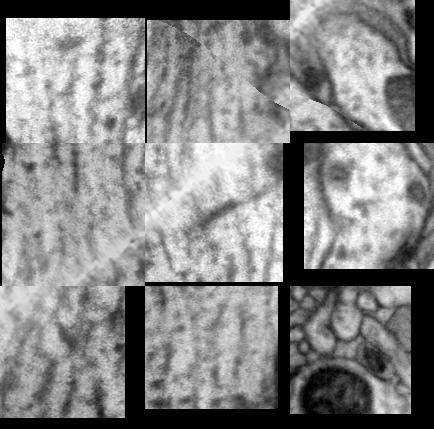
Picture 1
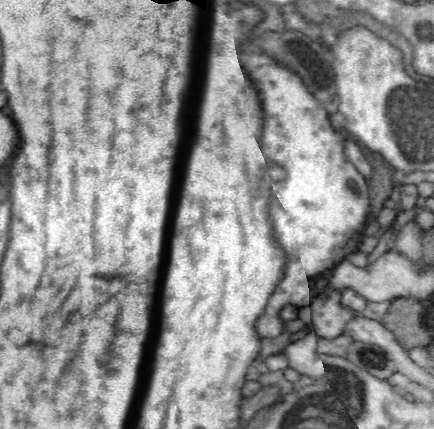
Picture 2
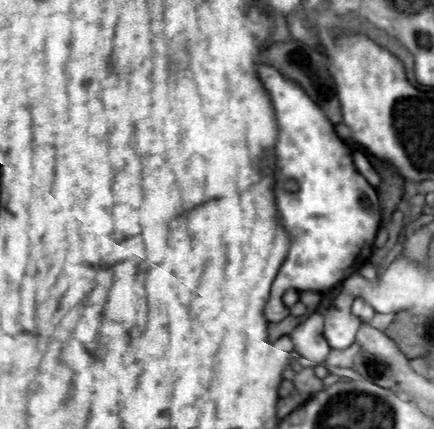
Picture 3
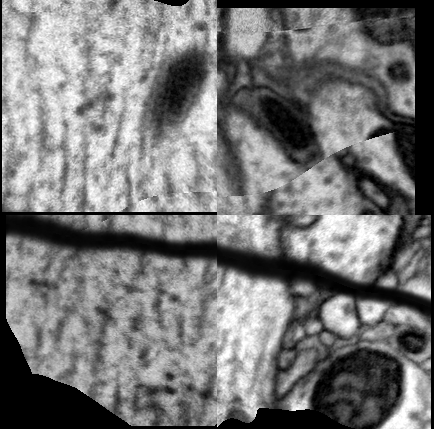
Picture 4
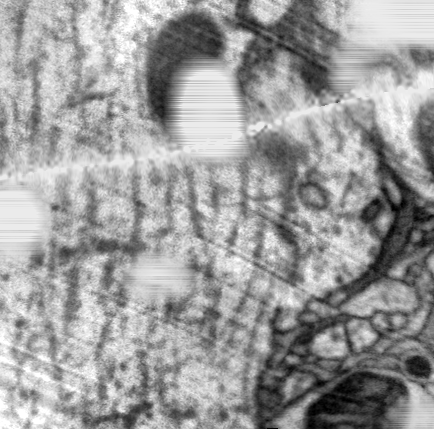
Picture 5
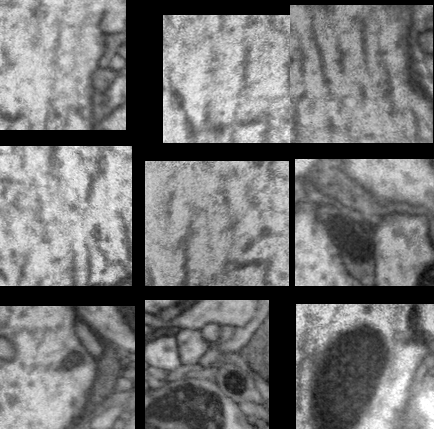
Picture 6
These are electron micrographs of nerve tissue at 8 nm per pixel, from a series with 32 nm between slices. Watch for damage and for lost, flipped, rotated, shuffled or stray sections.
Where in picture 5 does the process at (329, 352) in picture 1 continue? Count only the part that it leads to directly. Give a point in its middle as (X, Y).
(331, 345)

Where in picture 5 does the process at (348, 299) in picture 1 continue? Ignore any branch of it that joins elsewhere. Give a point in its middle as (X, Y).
(361, 331)

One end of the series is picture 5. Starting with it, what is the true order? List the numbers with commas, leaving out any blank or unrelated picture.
5, 6, 4, 2, 3, 1

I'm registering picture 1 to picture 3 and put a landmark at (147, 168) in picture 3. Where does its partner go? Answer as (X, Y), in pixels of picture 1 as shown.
(153, 192)

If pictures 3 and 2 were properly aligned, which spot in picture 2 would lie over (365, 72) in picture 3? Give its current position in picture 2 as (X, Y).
(363, 63)

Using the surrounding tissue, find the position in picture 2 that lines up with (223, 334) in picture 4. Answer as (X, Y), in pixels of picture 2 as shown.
(184, 365)

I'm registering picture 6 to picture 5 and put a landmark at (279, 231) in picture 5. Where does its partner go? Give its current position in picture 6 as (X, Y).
(407, 87)

